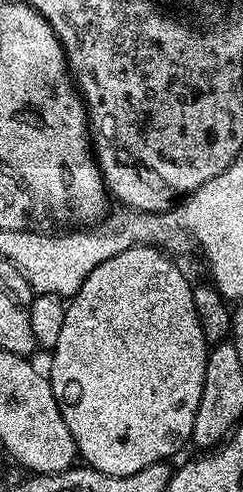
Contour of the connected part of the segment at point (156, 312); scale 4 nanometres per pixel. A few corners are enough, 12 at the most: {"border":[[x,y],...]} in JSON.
{"border":[[158,248],[101,262],[50,353],[86,467],[190,441],[209,345]]}

